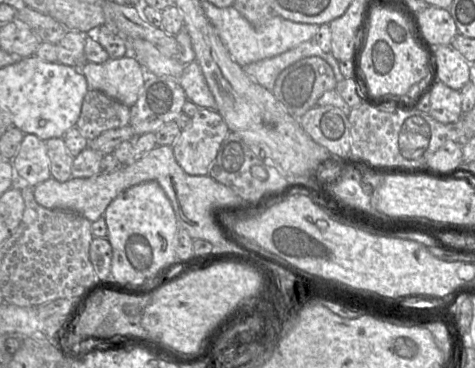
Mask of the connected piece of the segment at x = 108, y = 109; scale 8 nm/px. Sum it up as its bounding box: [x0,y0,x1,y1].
[76,90,130,141]

